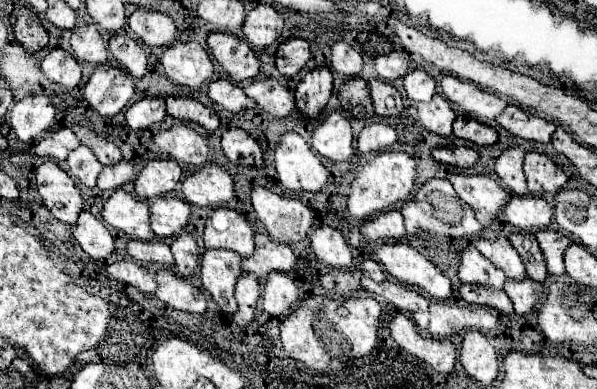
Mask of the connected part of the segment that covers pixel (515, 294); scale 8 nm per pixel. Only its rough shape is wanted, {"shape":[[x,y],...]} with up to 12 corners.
{"shape":[[507,280],[505,292],[521,316],[547,298],[545,286]]}

